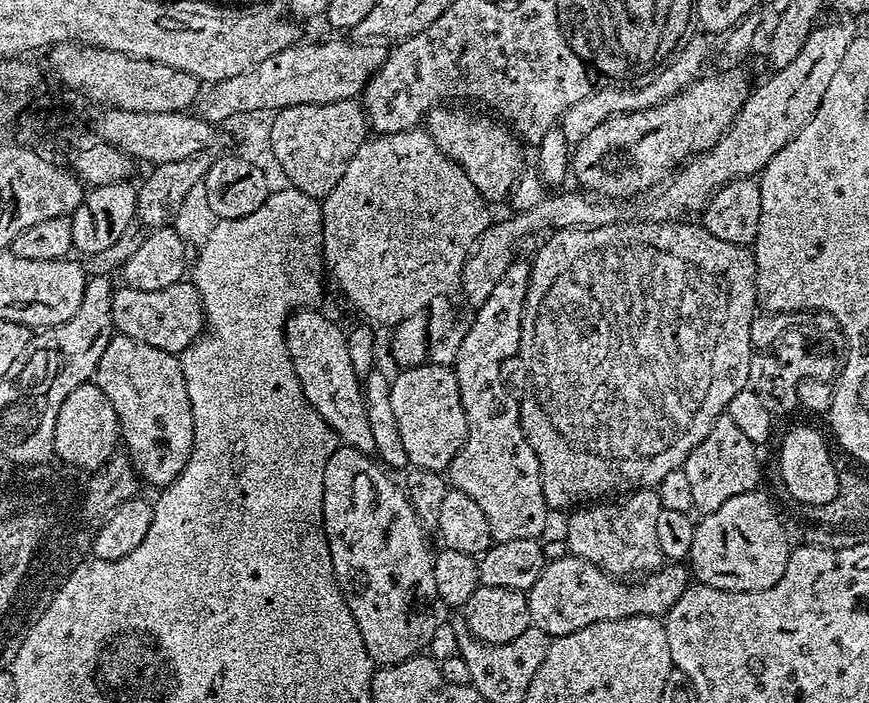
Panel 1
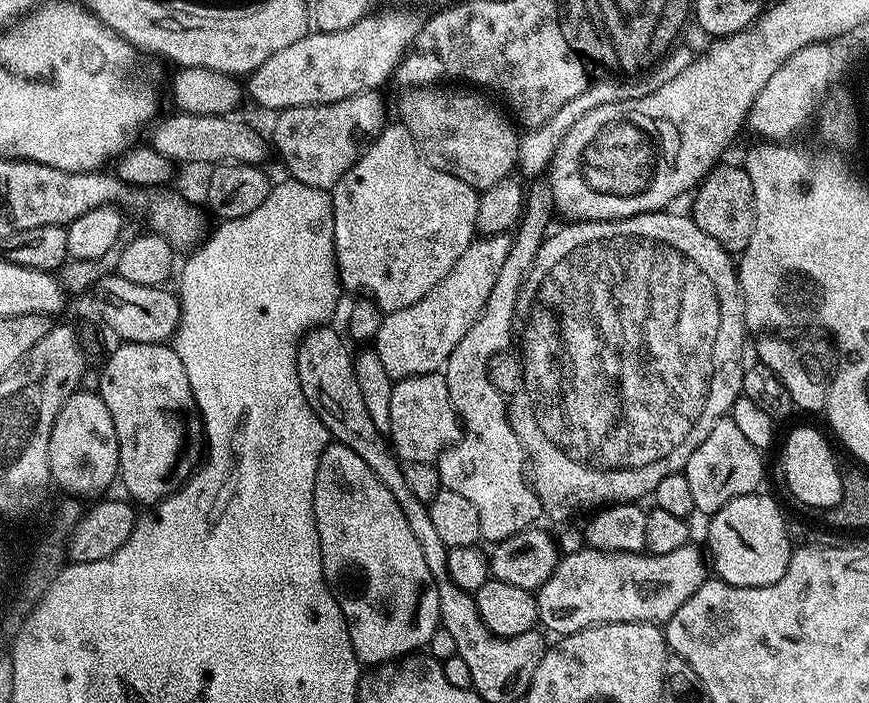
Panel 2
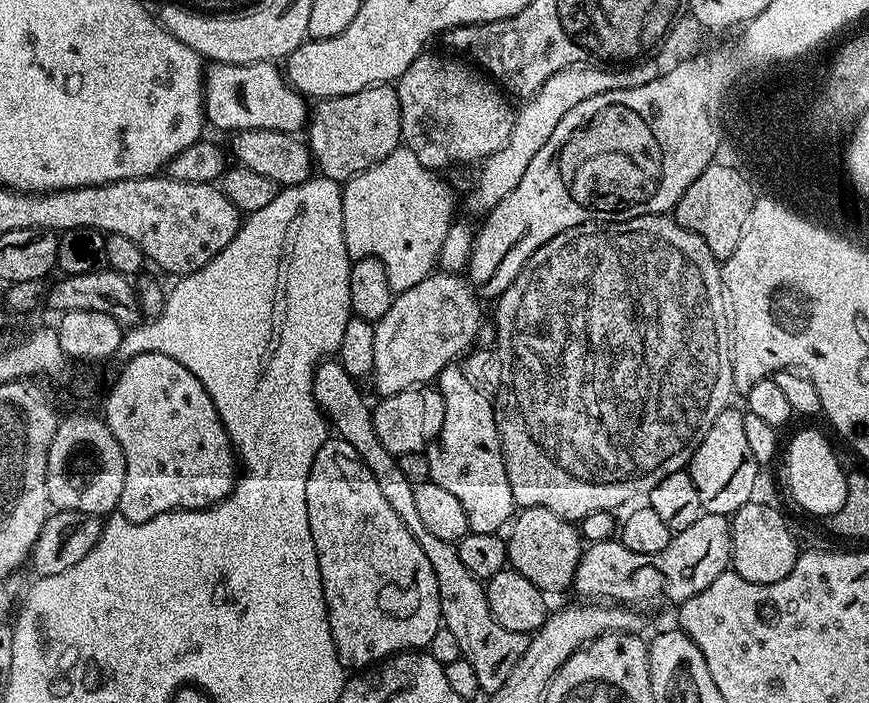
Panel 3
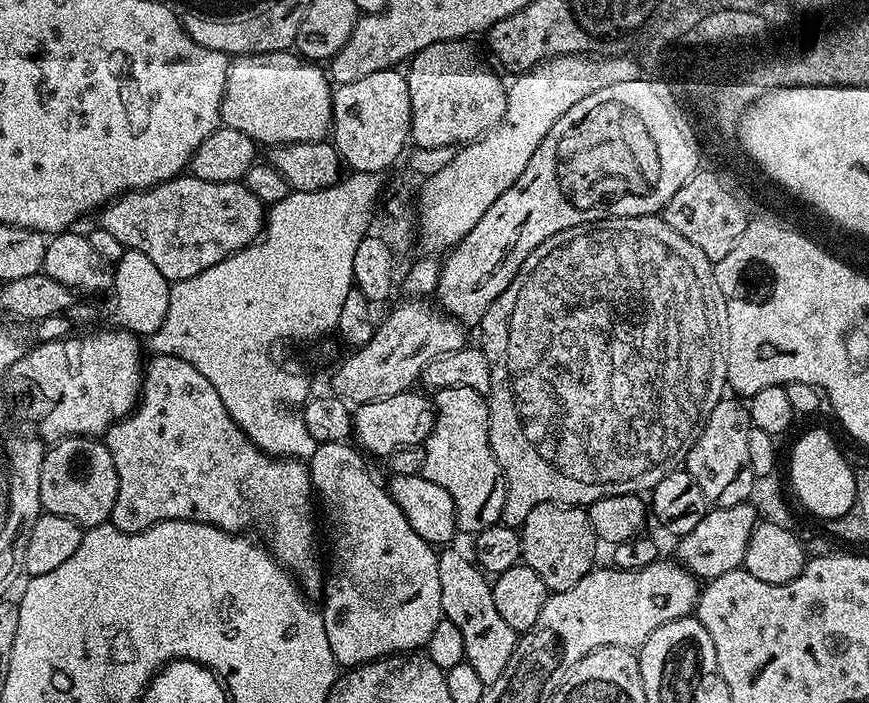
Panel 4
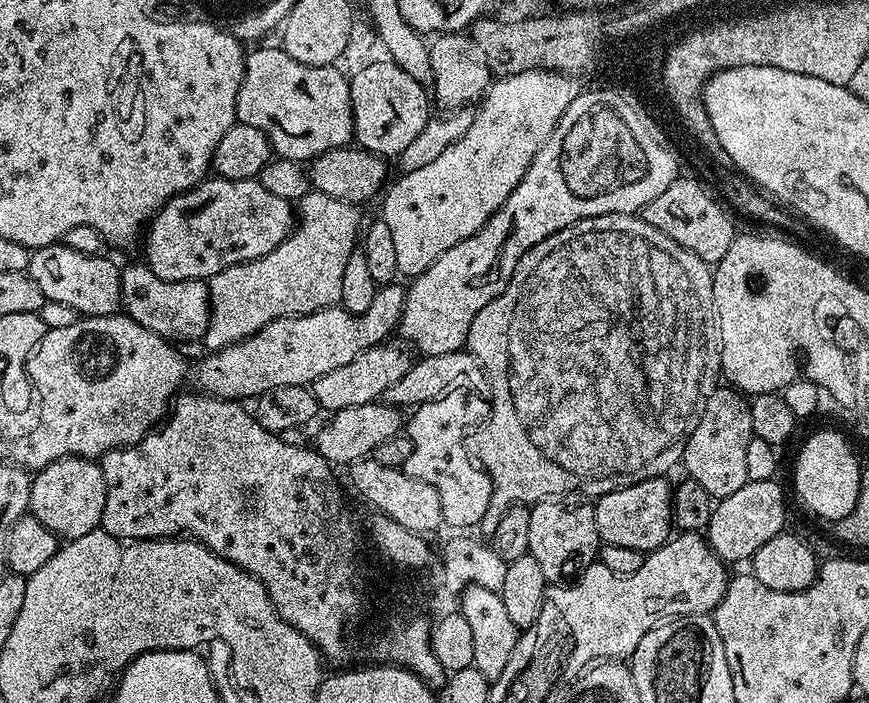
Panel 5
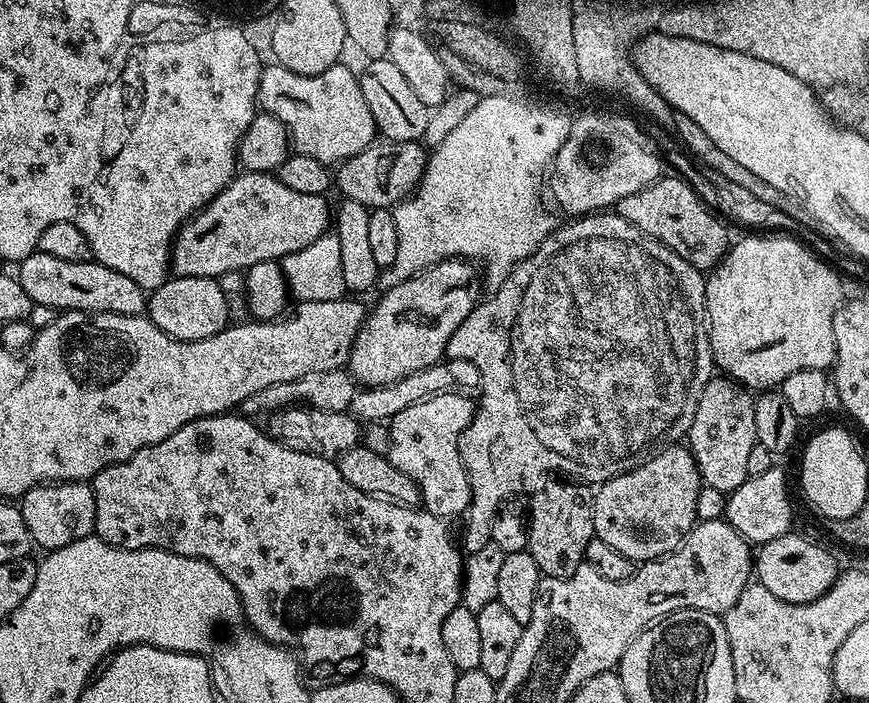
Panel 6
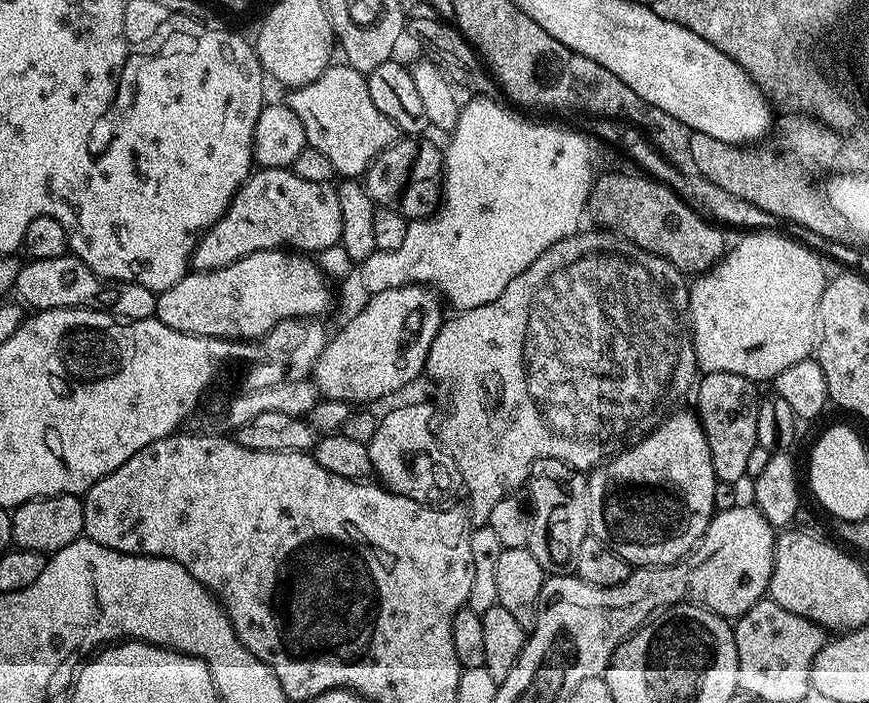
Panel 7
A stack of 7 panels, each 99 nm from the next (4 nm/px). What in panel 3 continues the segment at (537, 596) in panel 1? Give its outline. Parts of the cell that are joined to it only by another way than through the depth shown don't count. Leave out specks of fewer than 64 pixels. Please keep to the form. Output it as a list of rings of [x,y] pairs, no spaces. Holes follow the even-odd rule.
[[[705,512],[698,522],[675,533],[670,546],[658,550],[658,554],[634,554],[616,538],[589,543],[578,562],[574,592],[585,596],[580,598],[588,602],[615,602],[632,610],[660,608],[664,596],[668,600],[683,602],[706,590],[714,578],[729,571],[731,558],[732,525],[729,517]]]

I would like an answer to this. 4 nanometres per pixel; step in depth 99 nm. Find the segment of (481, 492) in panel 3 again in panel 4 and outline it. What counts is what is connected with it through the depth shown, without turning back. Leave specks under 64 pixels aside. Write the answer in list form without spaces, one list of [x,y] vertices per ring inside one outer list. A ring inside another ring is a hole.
[[[442,388],[435,393],[436,421],[428,439],[424,441],[424,470],[422,475],[430,482],[438,482],[454,498],[456,527],[461,533],[475,534],[501,523],[500,515],[506,502],[504,475],[492,453],[488,437],[488,402],[483,392],[472,388]]]

